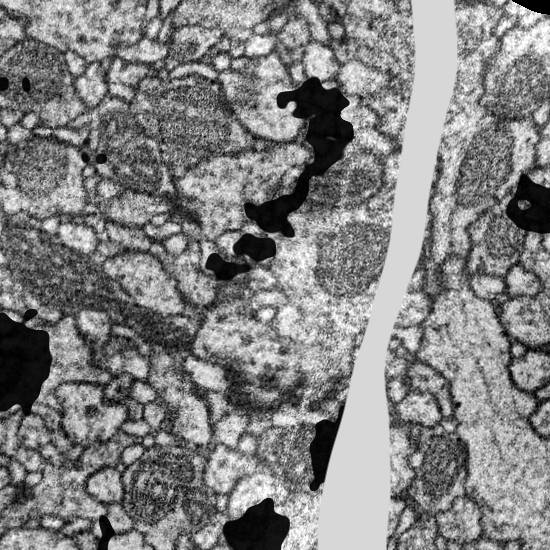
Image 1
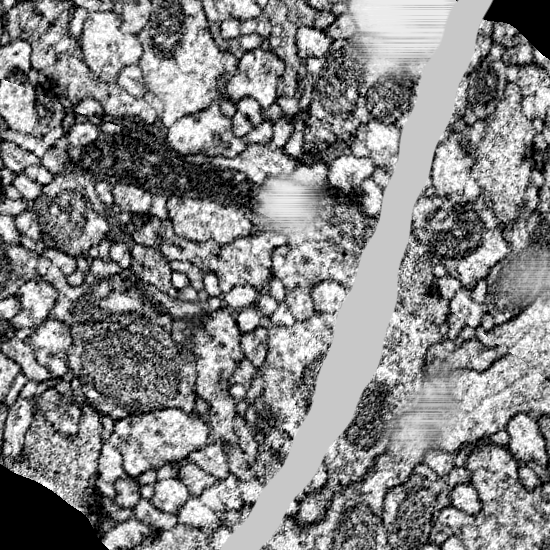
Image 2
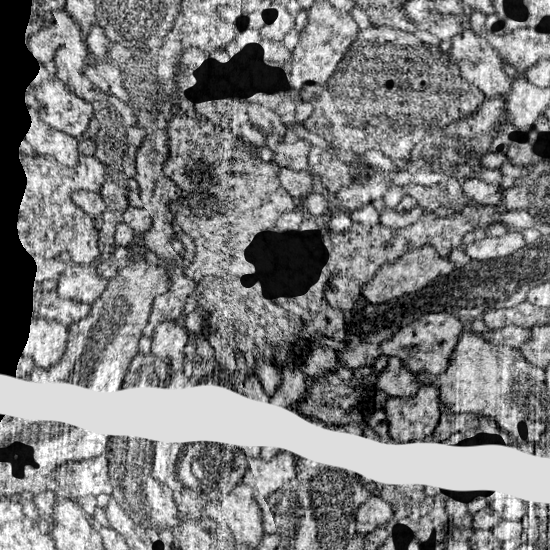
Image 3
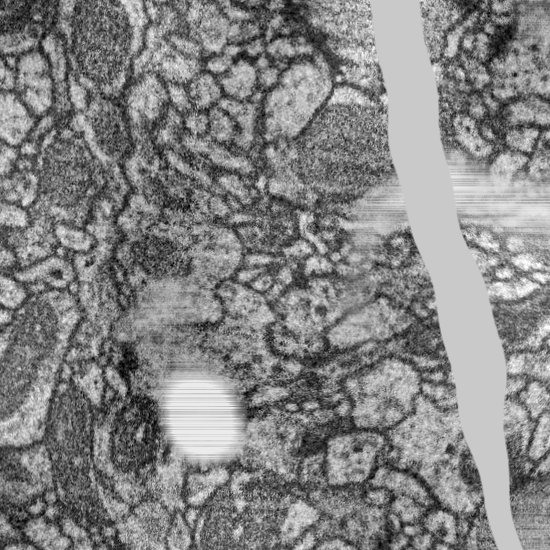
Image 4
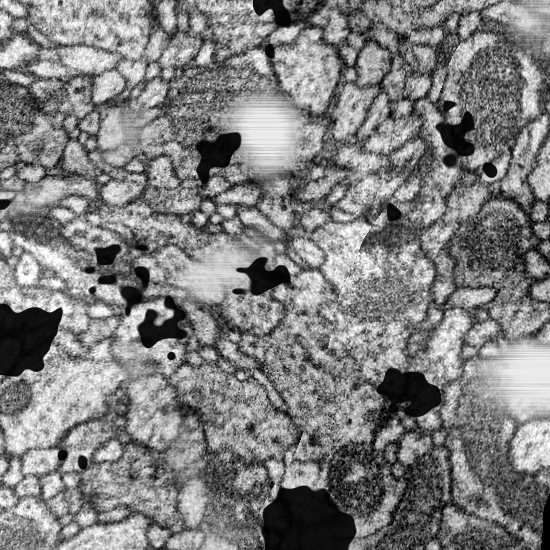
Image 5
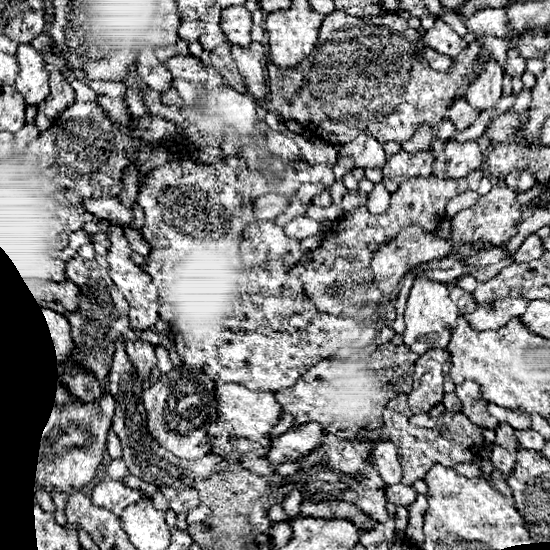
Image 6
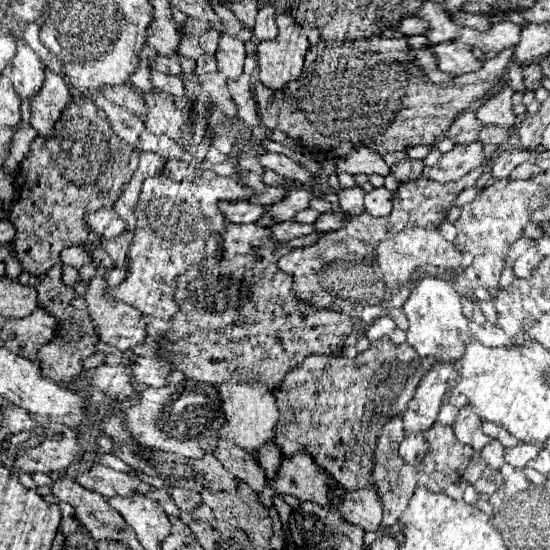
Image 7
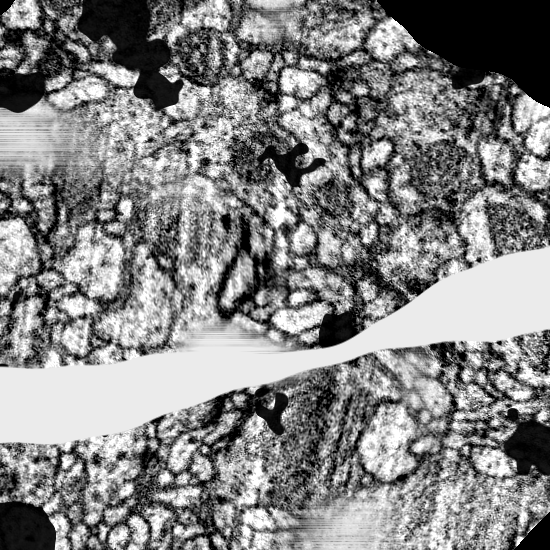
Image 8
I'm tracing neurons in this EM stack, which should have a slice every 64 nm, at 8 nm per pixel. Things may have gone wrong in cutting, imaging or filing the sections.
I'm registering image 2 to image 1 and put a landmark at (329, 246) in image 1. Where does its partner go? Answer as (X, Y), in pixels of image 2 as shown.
(302, 384)

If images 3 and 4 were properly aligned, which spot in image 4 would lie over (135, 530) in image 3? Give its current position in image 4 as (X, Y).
(79, 523)

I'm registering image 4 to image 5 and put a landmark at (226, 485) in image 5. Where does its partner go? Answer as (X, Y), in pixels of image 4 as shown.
(257, 508)

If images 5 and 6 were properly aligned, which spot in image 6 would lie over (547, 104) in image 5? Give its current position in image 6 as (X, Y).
(38, 19)

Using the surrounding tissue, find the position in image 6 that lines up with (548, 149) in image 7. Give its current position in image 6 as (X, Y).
(545, 148)

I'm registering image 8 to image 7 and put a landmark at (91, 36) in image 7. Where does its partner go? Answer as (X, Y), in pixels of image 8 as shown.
(512, 246)

